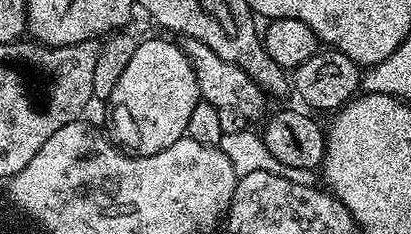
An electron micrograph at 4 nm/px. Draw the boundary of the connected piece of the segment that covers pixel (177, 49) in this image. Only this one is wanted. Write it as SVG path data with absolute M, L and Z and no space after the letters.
M150 38L139 41L128 68L116 80L108 99L110 105L109 137L119 150L135 158L152 156L172 148L176 140L186 137L192 108L200 101L196 72L177 41Z

